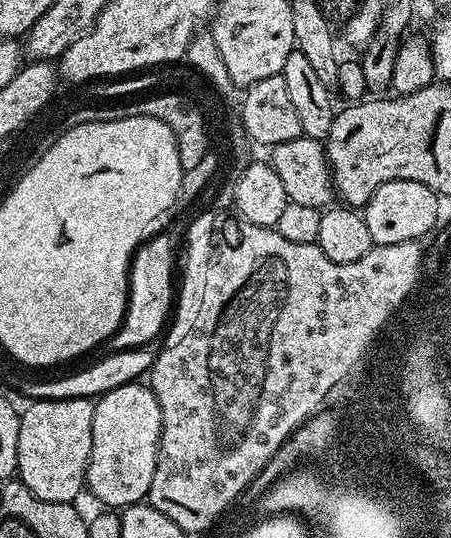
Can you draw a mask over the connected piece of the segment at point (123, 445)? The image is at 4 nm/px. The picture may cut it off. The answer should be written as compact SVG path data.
M145 383L125 384L97 397L92 418L92 454L86 471L86 488L102 503L99 505L110 510L121 510L141 504L149 497L152 474L156 474L161 433L160 402L156 400L154 391Z

